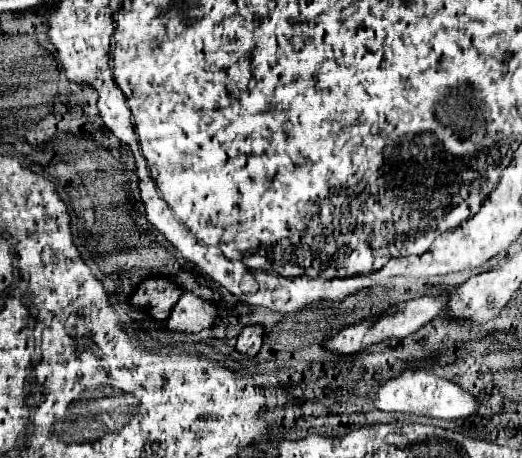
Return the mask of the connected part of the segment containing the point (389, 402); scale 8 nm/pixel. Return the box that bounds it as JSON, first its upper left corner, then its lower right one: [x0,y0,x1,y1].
[374,372,482,420]

